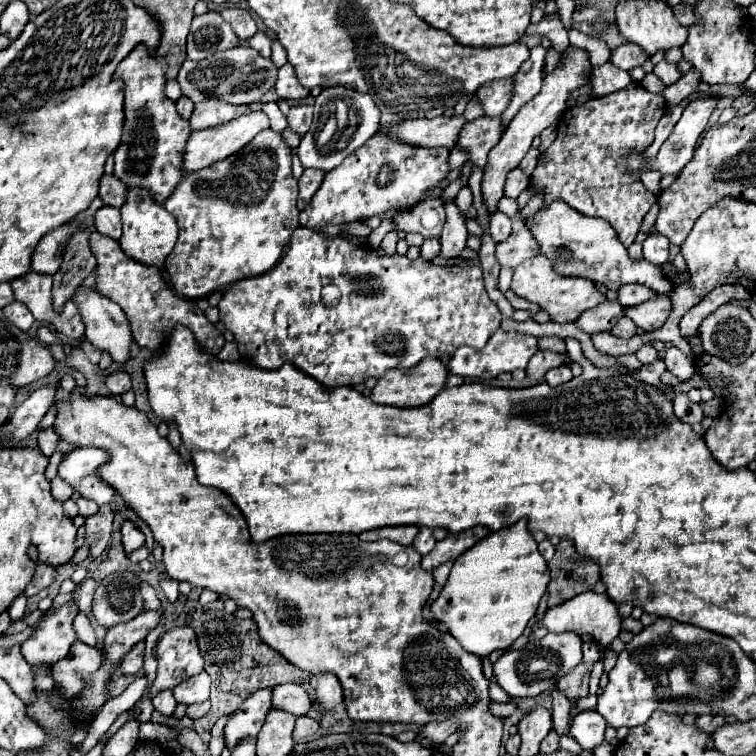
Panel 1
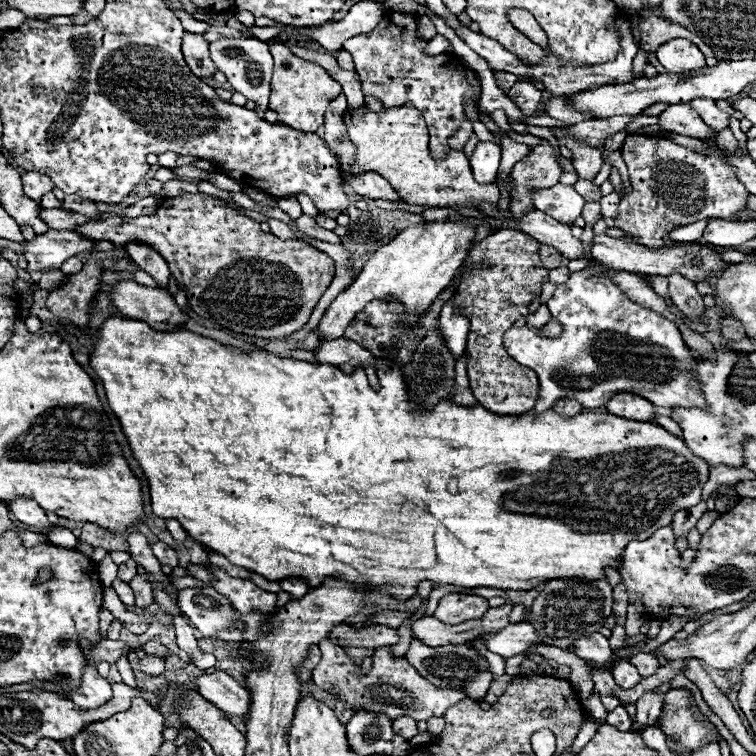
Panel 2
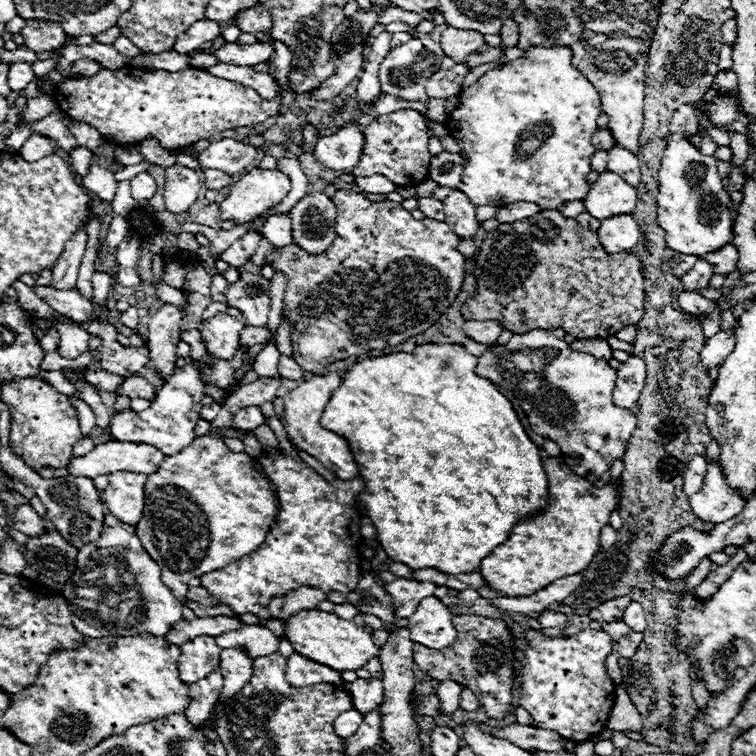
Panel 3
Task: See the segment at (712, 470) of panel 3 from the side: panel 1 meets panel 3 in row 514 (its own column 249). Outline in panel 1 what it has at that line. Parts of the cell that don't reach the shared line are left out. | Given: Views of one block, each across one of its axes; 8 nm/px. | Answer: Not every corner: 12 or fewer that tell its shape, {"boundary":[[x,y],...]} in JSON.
{"boundary":[[270,688],[248,696],[224,728],[226,746],[254,738],[270,712]]}

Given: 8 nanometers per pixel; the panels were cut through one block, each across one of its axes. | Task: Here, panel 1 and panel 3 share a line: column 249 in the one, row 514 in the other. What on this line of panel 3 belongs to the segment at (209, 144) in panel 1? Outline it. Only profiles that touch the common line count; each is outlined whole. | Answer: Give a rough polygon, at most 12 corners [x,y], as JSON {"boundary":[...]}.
{"boundary":[[114,472],[102,502],[136,526],[144,510],[144,474]]}

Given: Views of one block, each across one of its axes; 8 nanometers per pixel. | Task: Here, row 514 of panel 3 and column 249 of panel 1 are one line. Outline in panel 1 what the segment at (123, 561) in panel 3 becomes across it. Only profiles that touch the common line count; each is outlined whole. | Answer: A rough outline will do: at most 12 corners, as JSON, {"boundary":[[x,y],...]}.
{"boundary":[[218,98],[196,104],[192,130],[214,128],[250,112]]}

